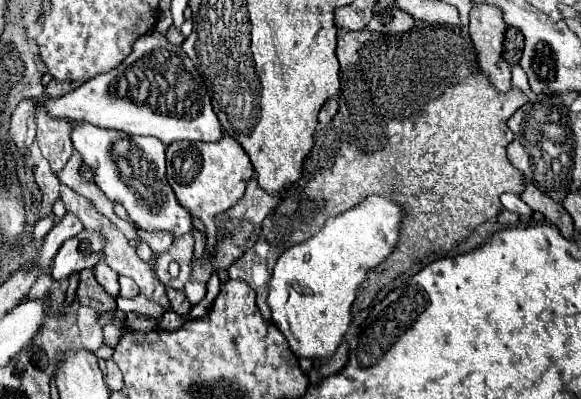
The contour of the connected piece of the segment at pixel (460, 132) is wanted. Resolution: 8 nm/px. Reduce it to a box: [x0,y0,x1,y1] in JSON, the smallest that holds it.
[228,21,528,321]

